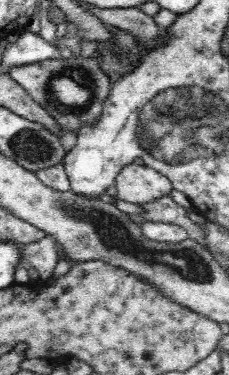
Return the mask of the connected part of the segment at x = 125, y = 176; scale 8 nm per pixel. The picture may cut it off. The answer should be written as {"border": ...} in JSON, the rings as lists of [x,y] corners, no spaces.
{"border":[[[140,162],[123,166],[114,185],[118,200],[139,206],[156,202],[173,189],[167,176]]]}

